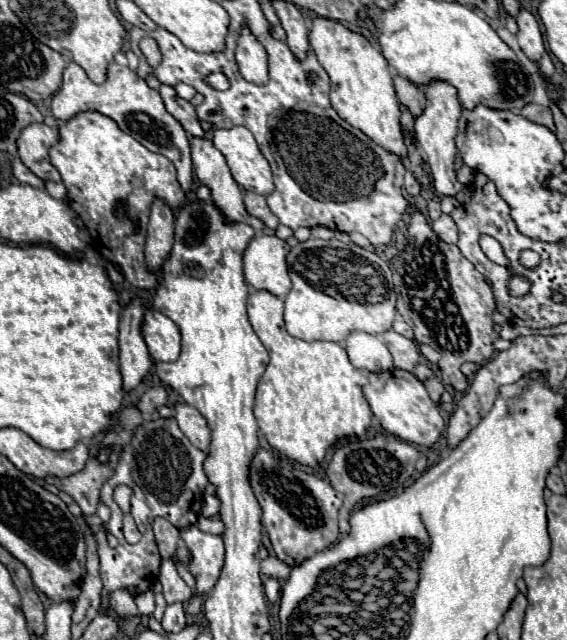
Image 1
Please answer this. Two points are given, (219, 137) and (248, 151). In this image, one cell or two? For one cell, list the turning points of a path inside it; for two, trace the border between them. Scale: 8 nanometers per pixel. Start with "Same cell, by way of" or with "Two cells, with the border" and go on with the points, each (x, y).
Same cell, by way of (234, 142)

